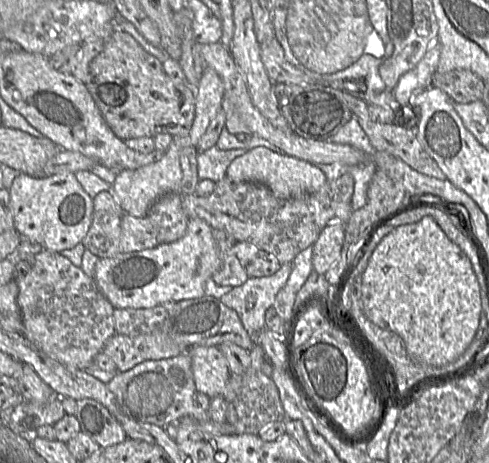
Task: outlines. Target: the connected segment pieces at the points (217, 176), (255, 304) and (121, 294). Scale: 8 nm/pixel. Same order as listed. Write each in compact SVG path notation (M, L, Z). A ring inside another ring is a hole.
M216 146L198 153L197 155L197 174L199 180L209 179L217 183L225 176L226 169L230 163L248 150L238 148L232 150L221 150Z
M292 262L281 265L279 270L267 277L249 277L244 284L233 287L220 297L220 301L233 309L254 344L257 334L265 329L265 312L272 307L278 291L286 285L292 270Z
M195 217L189 219L185 234L174 242L98 260L94 280L114 308L152 308L165 302L204 296L206 281L220 266L215 231L207 222Z

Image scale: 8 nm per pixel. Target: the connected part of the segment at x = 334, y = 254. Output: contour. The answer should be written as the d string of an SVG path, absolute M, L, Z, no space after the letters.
M329 222L312 245L312 267L319 274L325 274L338 260L344 244L344 223Z

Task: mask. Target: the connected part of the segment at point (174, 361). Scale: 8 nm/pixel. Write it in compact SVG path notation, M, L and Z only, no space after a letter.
M189 353L172 358L145 360L127 371L118 372L106 385L125 415L138 422L160 427L191 414L193 395L196 392Z

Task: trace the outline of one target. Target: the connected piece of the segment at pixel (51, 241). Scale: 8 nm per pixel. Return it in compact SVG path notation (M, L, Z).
M58 172L46 177L19 173L9 190L14 228L23 239L50 252L62 252L81 243L91 225L93 198L82 188L74 173Z

